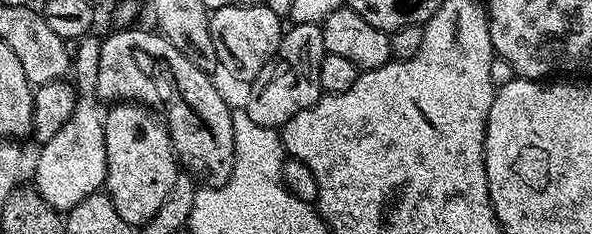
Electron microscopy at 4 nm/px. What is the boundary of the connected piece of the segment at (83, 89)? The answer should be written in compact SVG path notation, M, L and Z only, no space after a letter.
M95 35L83 36L77 50L74 49L71 70L75 74L75 109L55 137L42 143L35 166L34 187L51 207L60 212L68 212L83 198L100 191L106 178L105 122L101 99L97 95L102 37Z

